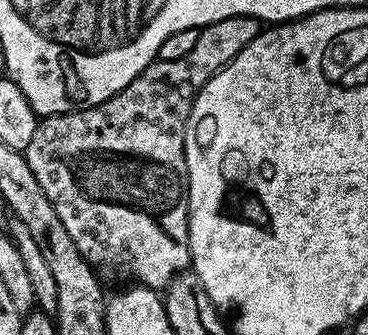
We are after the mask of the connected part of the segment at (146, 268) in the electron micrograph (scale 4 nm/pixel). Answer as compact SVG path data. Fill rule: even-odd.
M234 16L233 18L221 18L221 22L206 24L199 29L199 37L193 45L193 50L185 54L185 58L176 60L160 60L158 58L151 61L149 67L129 86L122 88L113 98L92 103L89 108L81 108L74 112L60 112L57 116L48 116L39 120L37 130L33 134L33 142L29 142L26 150L26 158L29 162L29 170L41 182L41 190L53 202L53 210L57 210L57 218L61 218L61 223L65 225L65 230L69 230L69 238L77 242L77 250L92 266L108 264L111 268L120 268L123 272L128 272L132 276L136 285L153 288L156 290L166 289L167 285L176 276L186 273L191 268L191 251L189 250L189 186L187 185L187 163L185 162L185 134L187 133L187 119L191 113L191 107L195 101L195 95L217 75L222 68L241 54L253 38L257 38L261 31L261 22L256 16Z

